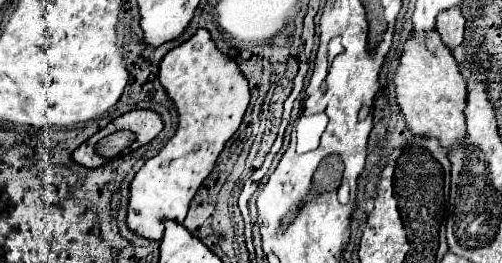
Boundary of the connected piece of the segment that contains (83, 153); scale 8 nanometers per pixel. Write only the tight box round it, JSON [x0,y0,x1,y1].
[71,141,101,167]

